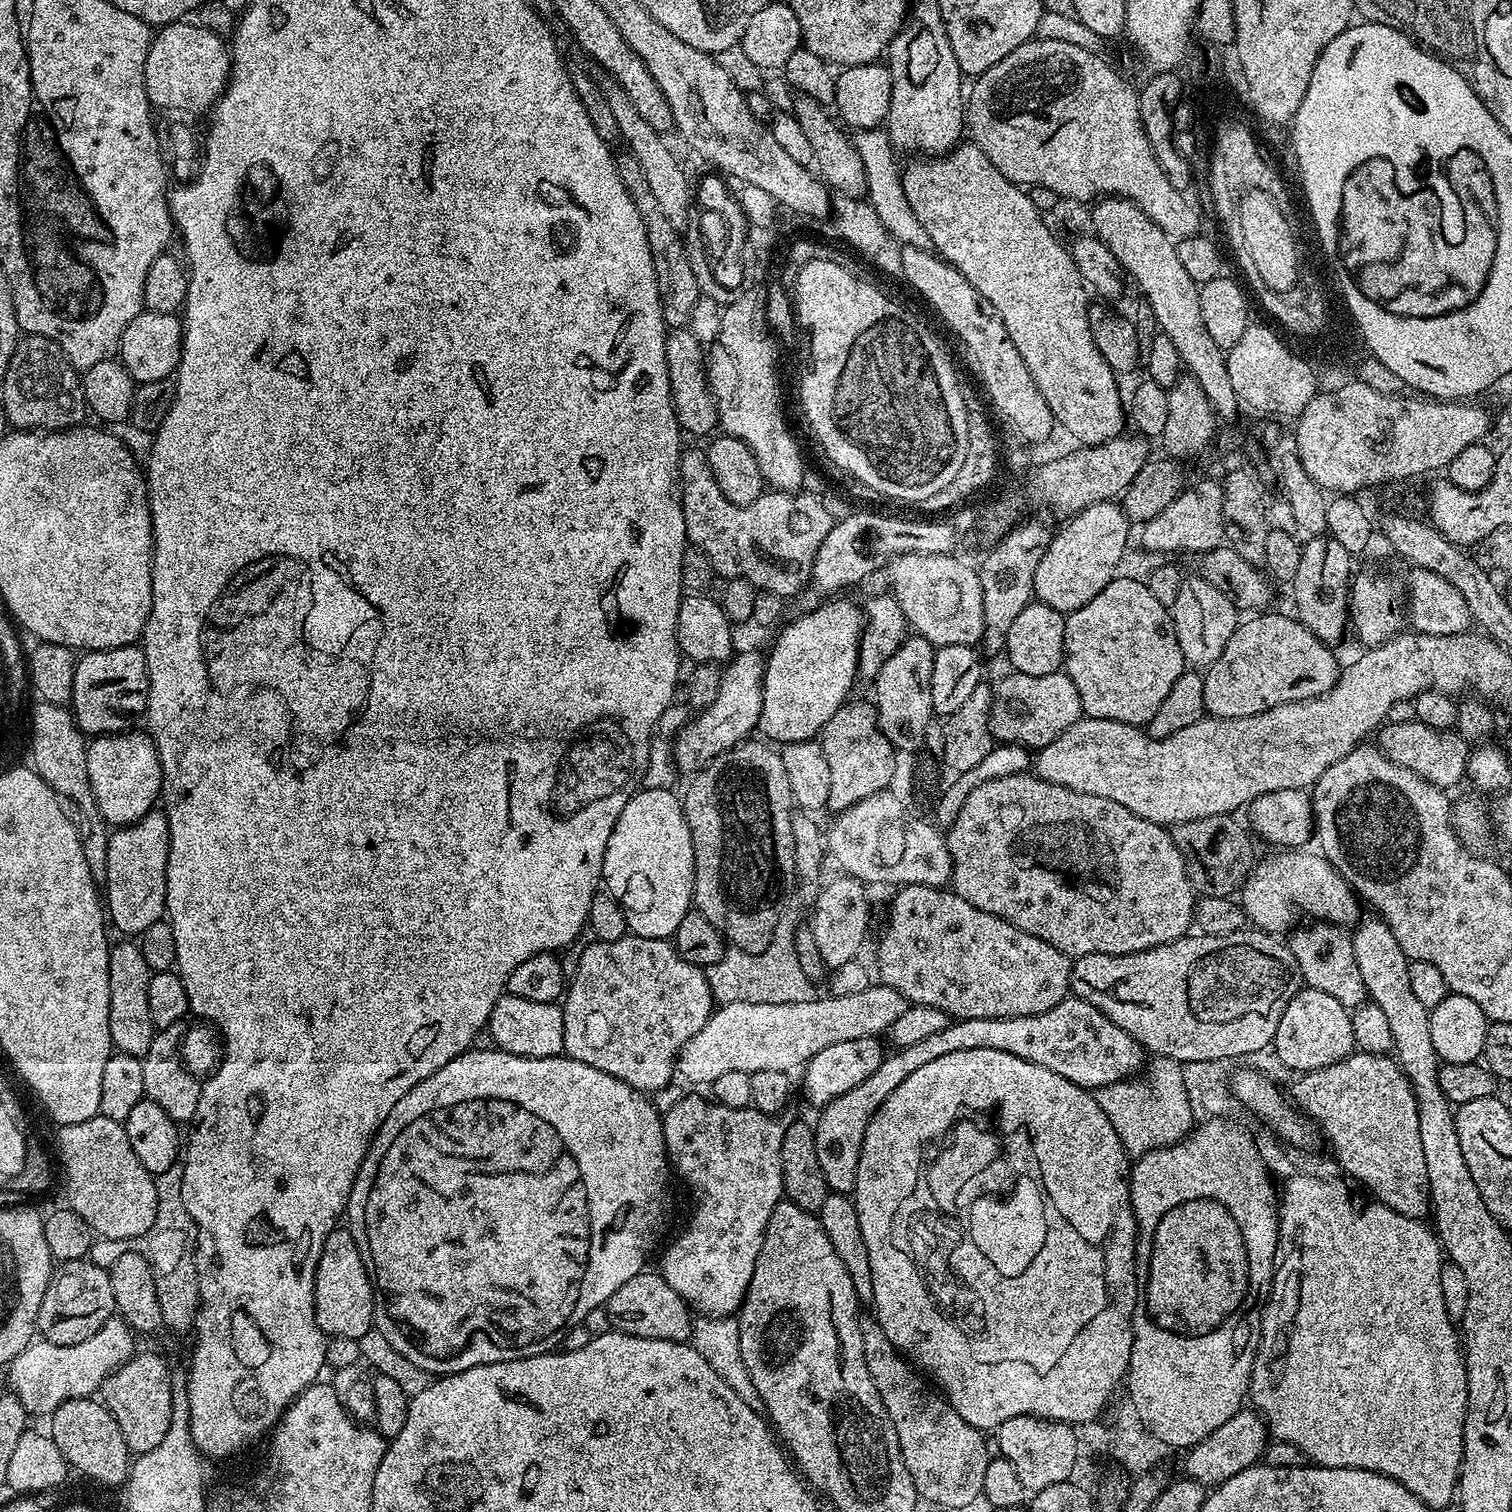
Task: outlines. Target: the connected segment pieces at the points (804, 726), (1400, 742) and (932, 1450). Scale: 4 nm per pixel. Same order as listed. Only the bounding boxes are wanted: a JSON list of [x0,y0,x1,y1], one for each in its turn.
[[758,598,866,746],[1378,718,1470,790],[860,1318,990,1508]]

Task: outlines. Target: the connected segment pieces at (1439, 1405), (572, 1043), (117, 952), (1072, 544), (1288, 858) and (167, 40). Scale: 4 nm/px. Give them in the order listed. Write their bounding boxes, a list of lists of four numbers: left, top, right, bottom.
[[1248,1174,1468,1509],[562,934,714,1094],[108,938,158,1058],[1033,500,1130,614],[1238,850,1361,934],[144,22,229,114]]

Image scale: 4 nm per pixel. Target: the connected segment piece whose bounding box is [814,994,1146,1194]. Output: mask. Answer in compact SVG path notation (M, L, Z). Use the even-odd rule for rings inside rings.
M1071 994L1058 1002L1058 1006L1050 1006L1050 1010L1042 1014L953 1019L946 1030L927 1037L926 1042L914 1042L914 1046L898 1048L885 1055L882 1066L874 1070L862 1086L854 1086L854 1090L846 1090L846 1094L824 1105L819 1113L820 1121L815 1121L814 1127L818 1166L822 1166L822 1178L826 1178L833 1193L855 1193L862 1138L866 1138L866 1126L870 1126L870 1118L874 1118L878 1106L882 1106L882 1102L886 1102L886 1098L890 1098L894 1089L906 1082L914 1070L958 1050L1002 1050L1002 1054L1014 1054L1014 1058L1034 1062L1034 1066L1046 1066L1046 1070L1054 1070L1054 1074L1062 1074L1062 1078L1089 1090L1135 1077L1146 1057L1146 1049L1133 1036L1126 1034L1122 1026L1114 1026L1102 1010Z

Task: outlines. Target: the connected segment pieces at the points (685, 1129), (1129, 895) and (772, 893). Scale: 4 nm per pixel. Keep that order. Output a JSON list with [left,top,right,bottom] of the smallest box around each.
[[658,1094,786,1316],[946,771,1198,958],[682,738,797,954]]

